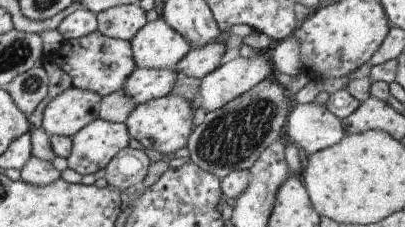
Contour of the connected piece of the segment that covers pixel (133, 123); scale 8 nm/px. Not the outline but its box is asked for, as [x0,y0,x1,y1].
[125,93,194,154]

